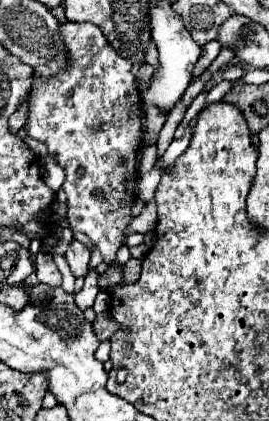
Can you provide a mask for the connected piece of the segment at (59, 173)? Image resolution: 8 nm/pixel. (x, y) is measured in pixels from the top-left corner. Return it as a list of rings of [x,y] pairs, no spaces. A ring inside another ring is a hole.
[[[45,157],[45,165],[43,165],[43,177],[45,177],[45,183],[53,189],[53,191],[59,191],[63,181],[65,181],[65,171],[61,169],[61,165],[57,165],[57,161],[53,161],[53,157]]]

